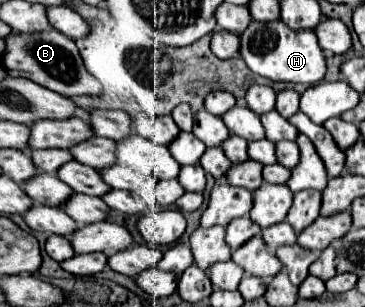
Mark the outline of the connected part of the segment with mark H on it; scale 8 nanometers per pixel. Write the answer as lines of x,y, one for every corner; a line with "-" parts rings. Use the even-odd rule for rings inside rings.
252,20
248,28
240,32
240,56
252,72
278,82
304,82
308,86
314,86
326,74
326,62
316,34
312,30
290,30
282,20

